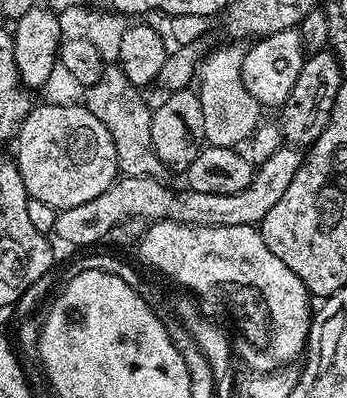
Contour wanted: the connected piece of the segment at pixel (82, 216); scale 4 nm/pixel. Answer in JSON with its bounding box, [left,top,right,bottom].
[54,143,305,245]

